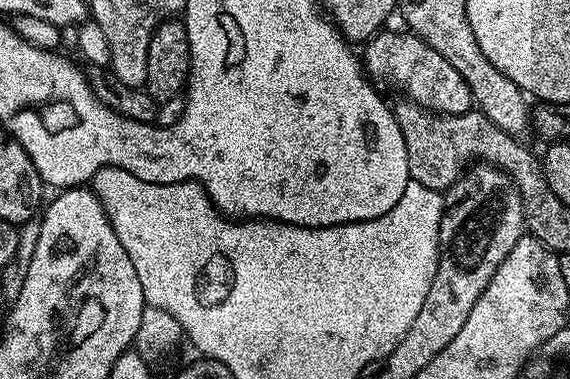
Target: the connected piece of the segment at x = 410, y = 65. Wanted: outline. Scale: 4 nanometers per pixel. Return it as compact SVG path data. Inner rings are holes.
M407 30L388 31L377 32L363 45L362 67L377 85L393 84L413 104L433 114L460 116L473 107L472 92L466 86L462 74L458 74L458 70L454 70L454 66L450 66L450 62L446 62L438 50Z

